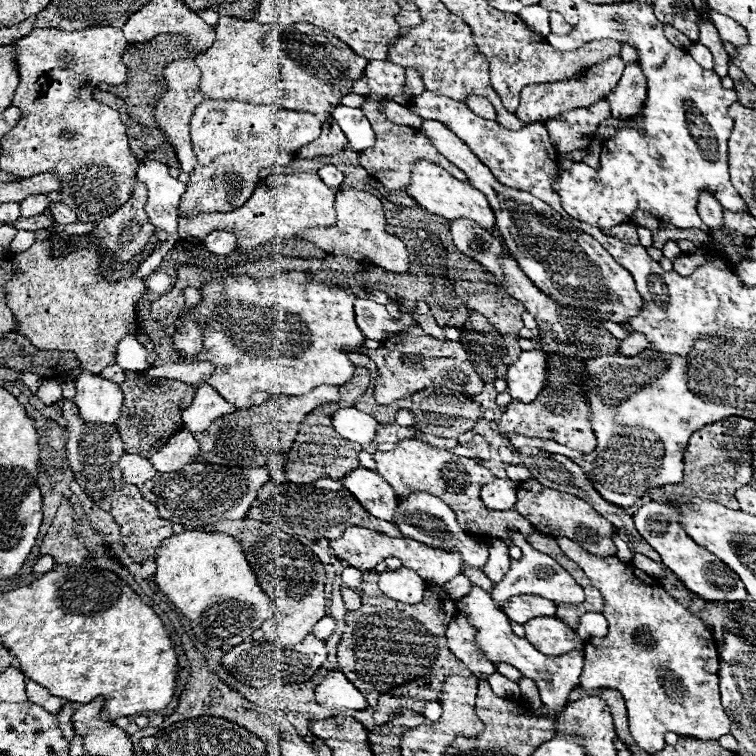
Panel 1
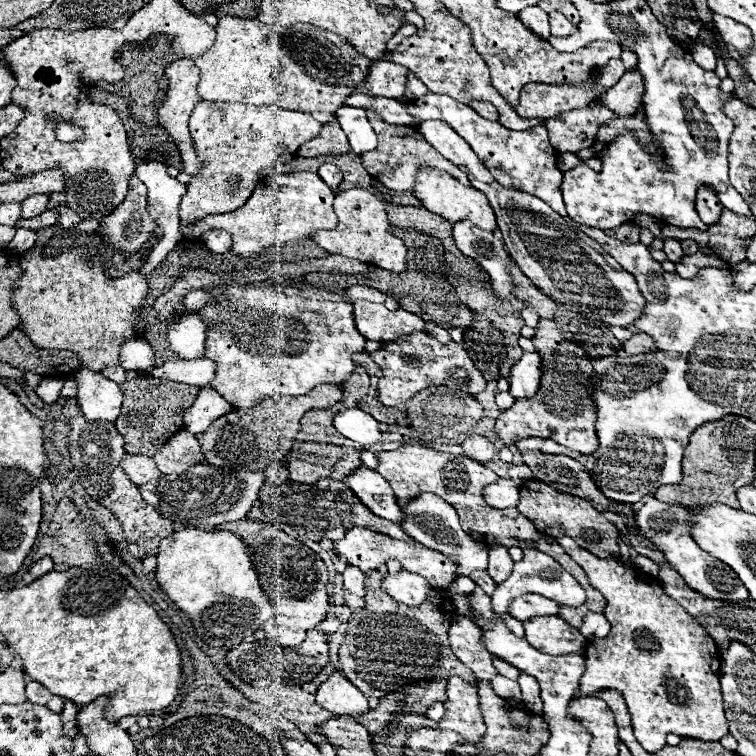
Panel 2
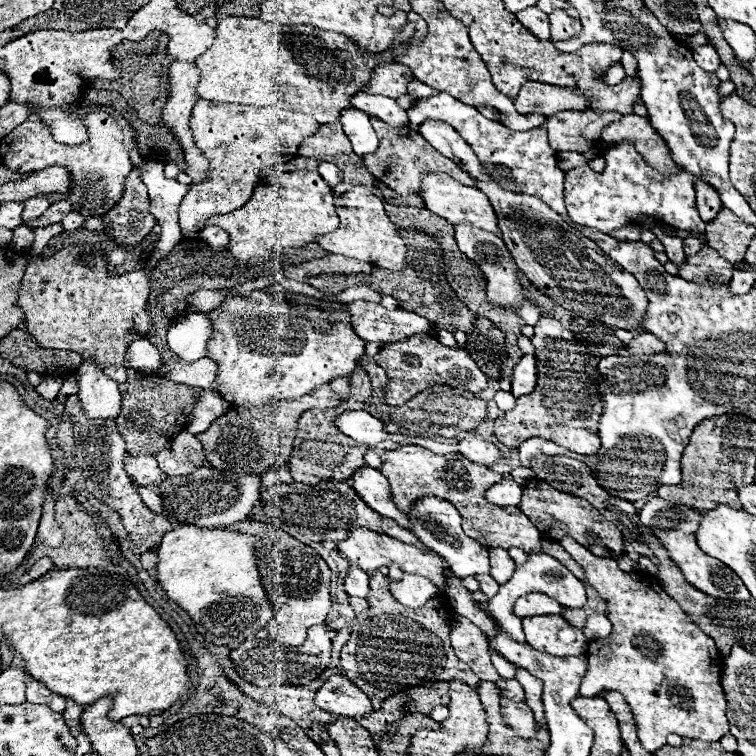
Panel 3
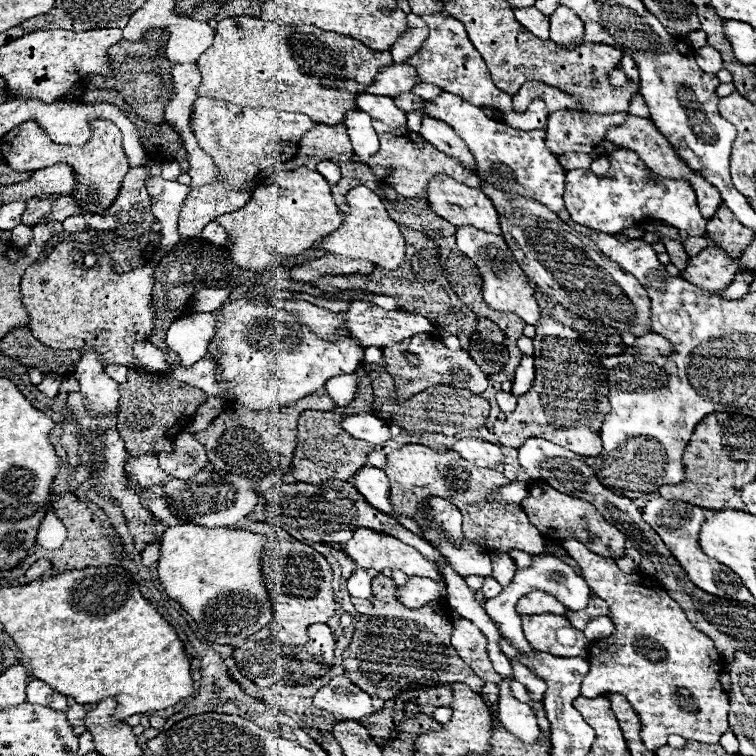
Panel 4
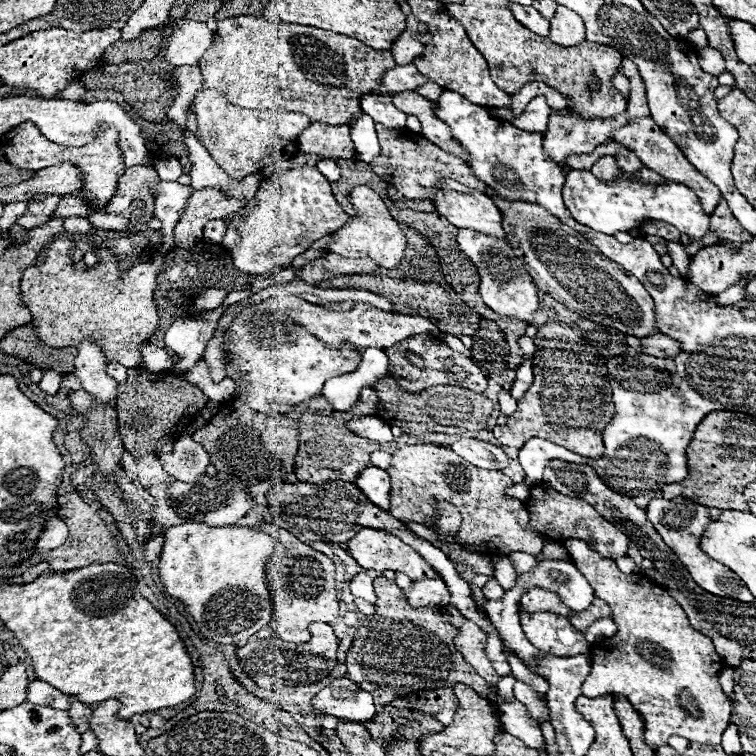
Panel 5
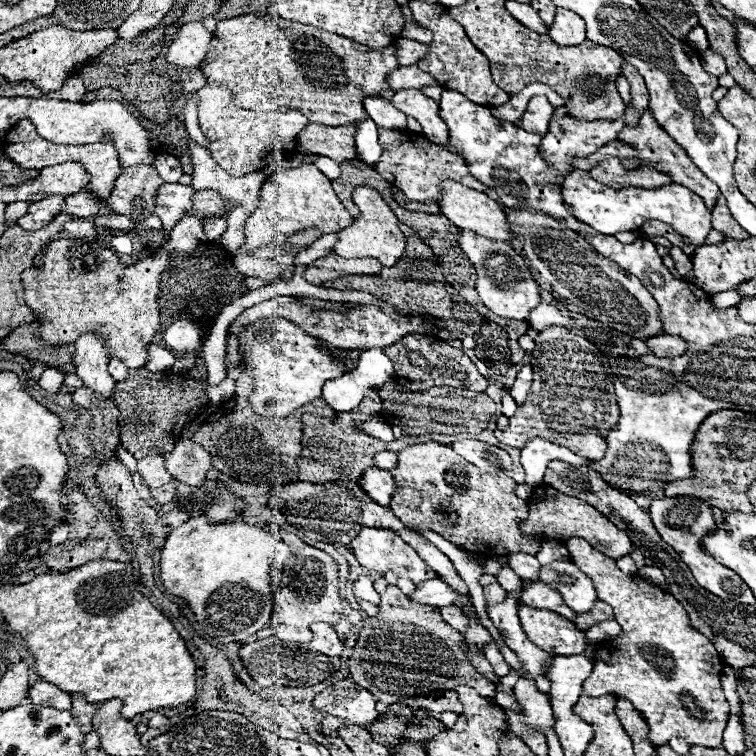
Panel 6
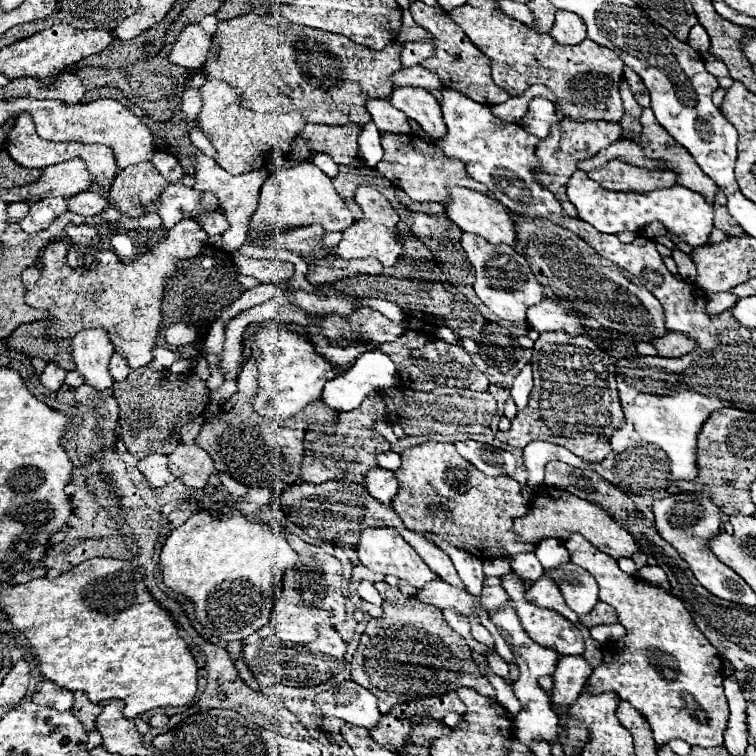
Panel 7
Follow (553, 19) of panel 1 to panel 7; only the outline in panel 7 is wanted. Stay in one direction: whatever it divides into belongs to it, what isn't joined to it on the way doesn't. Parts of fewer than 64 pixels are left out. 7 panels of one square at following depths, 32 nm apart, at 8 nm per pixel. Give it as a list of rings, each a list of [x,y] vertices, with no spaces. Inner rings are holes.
[[[558,10],[556,12],[556,22],[550,30],[550,36],[558,42],[558,44],[566,44],[566,46],[576,46],[586,38],[586,24],[580,16],[576,16],[574,12],[568,10]]]

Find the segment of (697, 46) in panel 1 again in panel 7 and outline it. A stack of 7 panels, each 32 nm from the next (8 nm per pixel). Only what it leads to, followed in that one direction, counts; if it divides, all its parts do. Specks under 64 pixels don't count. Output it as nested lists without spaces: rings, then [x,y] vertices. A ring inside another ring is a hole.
[[[706,52],[706,54],[702,54],[702,60],[704,60],[704,64],[706,64],[708,72],[712,72],[714,76],[718,76],[718,78],[728,76],[728,68],[726,68],[726,64],[724,64],[718,56],[714,56],[714,54]]]

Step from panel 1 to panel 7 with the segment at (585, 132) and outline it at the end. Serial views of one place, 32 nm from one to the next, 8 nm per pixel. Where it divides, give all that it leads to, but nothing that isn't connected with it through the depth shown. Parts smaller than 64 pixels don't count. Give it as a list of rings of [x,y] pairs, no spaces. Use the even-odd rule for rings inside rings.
[[[562,118],[558,120],[554,126],[552,126],[552,136],[548,136],[548,140],[542,140],[538,144],[538,150],[536,150],[536,156],[540,158],[542,162],[542,176],[540,176],[540,184],[542,186],[548,186],[560,200],[562,208],[574,216],[576,216],[576,208],[566,200],[566,182],[568,178],[576,172],[576,162],[578,160],[586,160],[590,156],[594,156],[598,150],[606,148],[608,144],[616,142],[620,138],[620,132],[622,132],[622,126],[620,122],[618,124],[612,124],[612,122],[602,122],[602,120],[590,120],[590,122],[574,122],[574,120],[568,120],[568,118]]]

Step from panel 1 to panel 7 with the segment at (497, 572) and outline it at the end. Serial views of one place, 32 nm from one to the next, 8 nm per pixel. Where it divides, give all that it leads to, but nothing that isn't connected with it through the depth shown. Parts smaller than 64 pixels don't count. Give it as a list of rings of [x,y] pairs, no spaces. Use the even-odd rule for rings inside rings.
[[[514,572],[504,574],[504,576],[500,576],[500,578],[502,578],[504,590],[508,592],[508,596],[512,596],[512,604],[514,604],[514,608],[518,610],[518,618],[520,618],[520,622],[524,624],[526,634],[528,634],[536,644],[540,644],[540,646],[544,646],[544,648],[550,648],[550,650],[556,650],[556,652],[562,654],[562,656],[584,654],[584,638],[582,638],[582,632],[580,632],[570,620],[566,620],[564,616],[560,616],[560,614],[554,612],[554,610],[538,608],[538,606],[528,604],[528,602],[524,600],[524,584],[522,584],[522,580],[520,580]]]

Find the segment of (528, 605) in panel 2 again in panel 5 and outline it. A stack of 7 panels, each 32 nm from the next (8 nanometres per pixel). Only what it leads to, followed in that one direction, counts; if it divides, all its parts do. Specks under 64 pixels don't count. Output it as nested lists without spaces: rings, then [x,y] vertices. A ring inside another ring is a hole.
[[[532,588],[530,592],[526,592],[520,602],[518,602],[518,610],[520,612],[556,612],[560,616],[570,616],[572,610],[568,610],[560,598],[548,590],[542,588]]]

